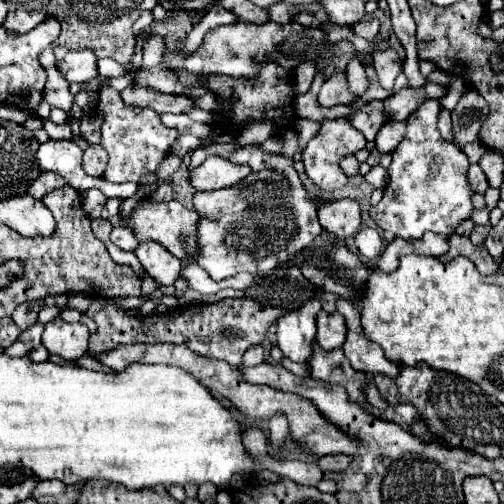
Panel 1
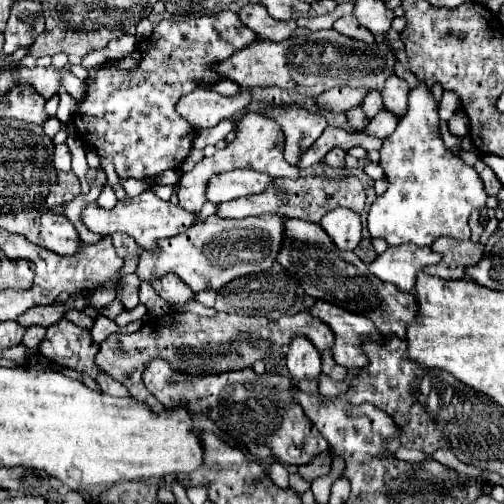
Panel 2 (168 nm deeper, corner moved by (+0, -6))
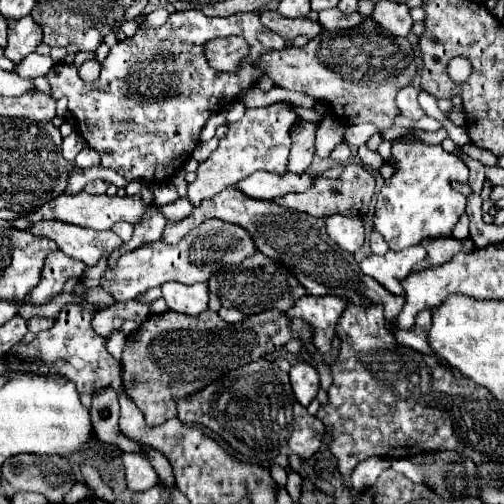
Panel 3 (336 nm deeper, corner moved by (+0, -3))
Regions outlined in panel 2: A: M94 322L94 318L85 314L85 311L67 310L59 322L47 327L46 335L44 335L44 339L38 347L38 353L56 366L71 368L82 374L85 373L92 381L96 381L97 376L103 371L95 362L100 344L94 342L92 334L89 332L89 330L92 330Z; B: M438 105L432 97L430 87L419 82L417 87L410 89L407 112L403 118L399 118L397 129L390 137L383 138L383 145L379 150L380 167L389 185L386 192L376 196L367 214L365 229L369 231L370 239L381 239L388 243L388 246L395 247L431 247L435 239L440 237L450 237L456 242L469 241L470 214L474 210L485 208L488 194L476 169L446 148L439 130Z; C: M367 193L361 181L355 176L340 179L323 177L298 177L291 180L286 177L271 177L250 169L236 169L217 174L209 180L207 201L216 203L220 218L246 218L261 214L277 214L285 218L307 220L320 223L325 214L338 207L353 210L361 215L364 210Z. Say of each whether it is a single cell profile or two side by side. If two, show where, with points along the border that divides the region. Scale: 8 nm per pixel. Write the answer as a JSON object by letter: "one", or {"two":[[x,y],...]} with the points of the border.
{"A":{"two":[[62,317],[68,318],[76,325],[88,331]]},"B":"one","C":{"two":[[276,178],[270,187],[259,193],[223,201],[217,205]]}}

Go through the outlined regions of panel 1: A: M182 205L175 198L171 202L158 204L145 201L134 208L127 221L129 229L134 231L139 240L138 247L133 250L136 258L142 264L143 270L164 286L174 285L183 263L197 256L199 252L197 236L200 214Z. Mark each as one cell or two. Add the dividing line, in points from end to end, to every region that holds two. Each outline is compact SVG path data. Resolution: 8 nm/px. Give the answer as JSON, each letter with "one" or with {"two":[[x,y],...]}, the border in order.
{"A":{"two":[[139,242],[145,240],[158,242],[182,263]]}}

